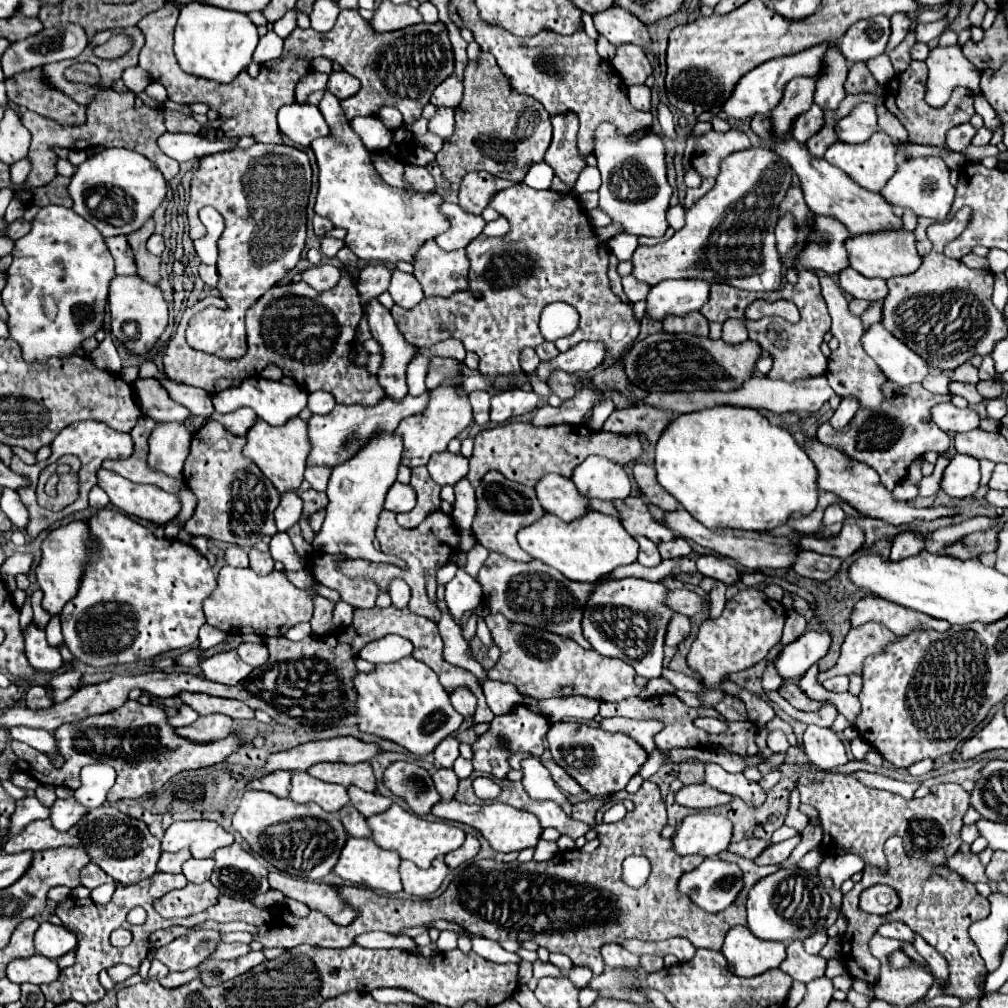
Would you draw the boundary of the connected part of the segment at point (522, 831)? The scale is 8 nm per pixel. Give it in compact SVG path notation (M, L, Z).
M440 800L436 806L432 806L432 814L442 820L454 820L454 822L462 822L462 824L476 828L496 852L512 852L512 850L536 846L536 842L542 834L542 826L534 814L530 814L526 810L522 812L514 806L500 804L500 802L474 806L474 804L464 804L458 800Z

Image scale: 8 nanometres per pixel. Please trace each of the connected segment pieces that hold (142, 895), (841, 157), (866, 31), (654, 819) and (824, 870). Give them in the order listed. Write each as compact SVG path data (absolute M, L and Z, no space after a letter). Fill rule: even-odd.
M156 872L154 876L138 882L138 884L130 884L130 886L124 886L124 884L118 884L116 886L116 892L112 896L112 900L104 906L98 906L98 904L78 904L74 898L68 898L66 902L60 902L58 908L56 908L56 916L62 920L64 928L68 928L70 932L76 934L78 938L78 948L76 948L76 962L74 966L70 968L64 968L58 976L58 980L54 984L42 984L40 990L42 994L46 996L46 1000L52 1000L54 1004L62 1004L66 1000L76 1000L76 1002L82 1002L82 1004L90 1004L90 1002L96 1002L104 996L102 992L102 986L98 982L98 974L102 970L106 970L108 966L114 966L114 964L128 964L132 968L138 968L140 966L140 960L146 958L146 948L148 948L148 940L150 940L150 934L146 932L146 926L134 926L126 920L128 912L134 908L134 906L142 906L146 908L150 914L152 912L152 902L158 898L158 896L164 896L164 894L170 892L173 889L178 889L186 886L188 883L185 876L182 874L164 874L164 872ZM116 928L126 928L132 932L132 944L126 946L126 948L116 948L110 944L110 934L112 930Z
M876 132L870 140L866 140L862 144L836 142L826 150L826 160L832 166L846 172L858 186L864 186L870 192L880 192L898 168L898 154L894 148L894 140L884 132Z
M874 16L852 24L840 40L840 50L848 64L866 62L884 52L890 38L890 20L886 16Z
M646 780L640 786L640 790L634 794L632 800L634 800L634 810L628 812L624 816L624 820L620 820L616 824L595 824L596 810L600 808L598 798L592 798L586 802L576 802L572 806L573 818L590 825L591 829L598 833L600 846L592 854L558 852L548 862L530 860L530 862L522 862L522 864L510 862L508 866L506 866L506 862L500 862L494 858L470 862L470 864L458 868L460 870L458 876L448 884L444 894L440 894L438 898L430 898L430 900L426 900L426 898L424 900L400 900L400 898L376 894L370 888L336 886L336 890L340 890L340 894L344 894L344 898L348 898L348 902L352 902L352 906L356 906L356 910L360 910L360 914L356 916L352 926L336 926L330 922L330 918L324 918L324 914L320 914L318 910L310 910L310 914L306 918L300 918L300 916L294 916L292 912L282 910L278 906L276 908L258 908L250 900L232 900L228 896L220 896L220 900L214 906L210 906L208 910L204 910L200 914L180 918L180 926L194 926L202 920L216 920L216 922L244 920L256 928L252 938L256 942L260 942L264 948L278 948L278 946L280 948L294 948L298 944L312 944L312 946L326 946L326 948L348 948L350 944L354 944L354 938L364 934L364 932L382 930L382 932L398 934L404 928L428 926L436 920L448 920L448 922L456 922L458 926L466 928L472 934L478 934L478 936L484 936L484 938L490 938L496 942L532 940L538 946L548 948L550 952L562 952L562 954L570 956L570 960L574 964L590 966L594 974L600 974L604 970L600 946L606 942L620 944L624 938L640 938L640 940L654 940L656 942L656 940L668 940L672 936L682 936L682 938L688 938L696 948L720 950L722 942L724 942L724 934L736 924L746 924L744 904L738 904L738 906L732 904L732 906L728 906L728 910L724 910L720 914L708 914L708 912L700 910L696 904L692 904L684 894L680 894L676 890L678 878L684 872L694 870L704 858L700 858L700 856L678 856L672 850L672 842L664 840L660 836L662 826L666 826L666 808L664 808L664 802L660 800L660 790L654 782ZM630 854L644 854L652 864L650 880L640 890L632 890L620 880L622 860ZM288 918L294 918L294 924L286 924L284 920L288 920Z
M842 854L842 856L828 856L820 868L818 868L818 876L820 878L832 878L834 888L840 890L842 882L848 880L852 874L862 872L864 862L862 858L854 856L854 854Z

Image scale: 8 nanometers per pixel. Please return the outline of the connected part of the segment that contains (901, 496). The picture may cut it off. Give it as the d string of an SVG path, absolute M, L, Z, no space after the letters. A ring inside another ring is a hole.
M900 482L900 484L892 490L892 496L898 498L898 500L902 500L902 502L906 502L906 500L912 500L912 498L918 496L918 488L916 488L914 484L910 484L910 482Z

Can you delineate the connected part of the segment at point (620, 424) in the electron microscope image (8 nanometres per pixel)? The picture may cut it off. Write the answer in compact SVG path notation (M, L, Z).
M636 406L626 410L614 410L606 424L606 432L616 434L644 434L646 440L654 446L666 428L666 424L674 418L674 412L650 408L650 406Z

